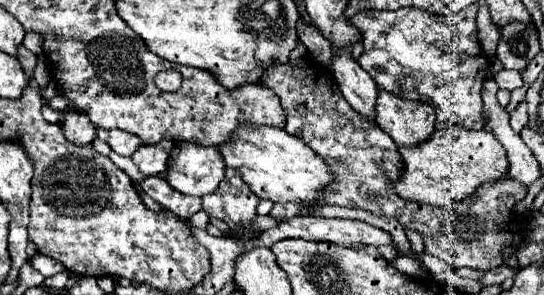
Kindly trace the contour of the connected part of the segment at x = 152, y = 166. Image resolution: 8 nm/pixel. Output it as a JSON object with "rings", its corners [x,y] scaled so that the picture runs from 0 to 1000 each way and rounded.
{"rings":[[[296,475],[289,488],[259,495],[259,508],[248,508],[248,522],[241,536],[244,536],[248,563],[259,576],[259,590],[281,597],[281,590],[296,590],[307,576],[314,508],[318,508],[318,481]]]}

